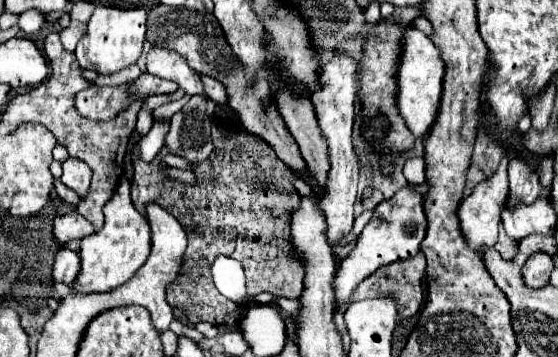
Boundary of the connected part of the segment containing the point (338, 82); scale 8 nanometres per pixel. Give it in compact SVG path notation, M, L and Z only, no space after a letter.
M347 55L335 57L321 73L321 89L311 95L311 101L315 105L315 113L319 119L319 127L323 131L323 137L329 147L329 181L325 187L325 195L321 201L321 209L325 213L327 221L327 239L329 245L339 245L341 239L345 239L353 229L353 205L357 199L357 177L359 177L359 163L353 153L351 145L351 133L353 133L353 115L355 115L355 61Z

